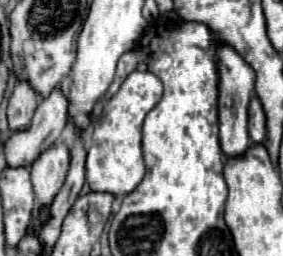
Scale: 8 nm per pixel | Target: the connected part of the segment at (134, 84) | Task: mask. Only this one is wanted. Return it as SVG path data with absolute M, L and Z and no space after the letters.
M132 72L120 90L104 104L98 122L92 128L92 140L86 158L86 182L92 192L124 196L136 190L146 174L142 154L142 124L148 112L162 98L162 82L152 72Z

